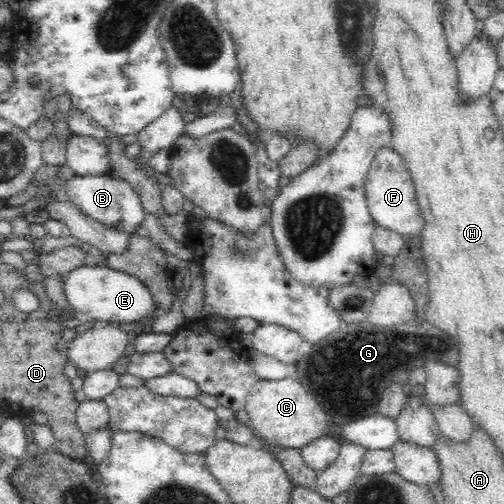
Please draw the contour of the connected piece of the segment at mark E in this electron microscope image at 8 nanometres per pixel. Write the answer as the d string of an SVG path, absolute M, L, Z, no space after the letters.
M84 265L70 270L62 278L65 296L68 304L78 312L95 319L100 324L103 322L138 322L150 320L158 306L152 299L150 289L138 277L126 274L110 267L97 265Z

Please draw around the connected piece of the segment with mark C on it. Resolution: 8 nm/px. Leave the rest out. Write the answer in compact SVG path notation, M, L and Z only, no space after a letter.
M290 376L282 380L258 381L248 393L244 408L249 414L256 438L261 437L268 443L278 444L283 448L302 449L330 431L330 428L326 430L330 422L326 420L326 414L318 402L308 396L302 384L292 380Z

